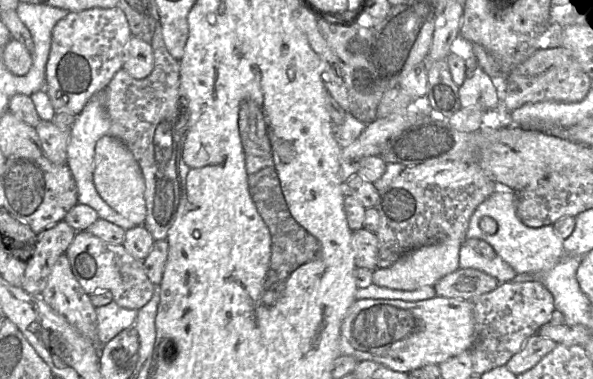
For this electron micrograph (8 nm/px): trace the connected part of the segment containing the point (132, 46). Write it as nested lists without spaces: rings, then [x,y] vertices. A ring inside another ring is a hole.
[[[131,36],[124,48],[122,68],[134,79],[143,79],[151,73],[153,64],[151,44]]]

